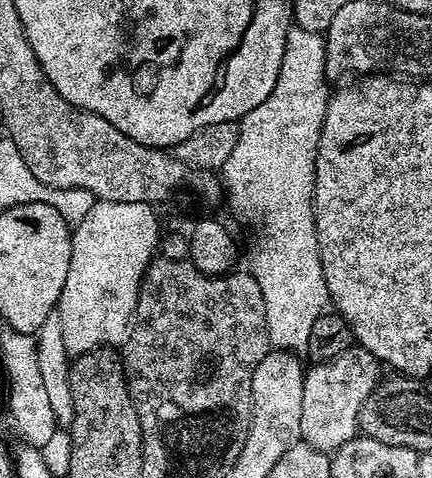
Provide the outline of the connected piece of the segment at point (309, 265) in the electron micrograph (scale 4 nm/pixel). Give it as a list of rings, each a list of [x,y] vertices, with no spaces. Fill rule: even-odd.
[[[298,26],[289,30],[277,82],[269,98],[238,121],[237,146],[230,151],[221,169],[221,188],[225,196],[227,192],[227,204],[232,214],[259,227],[259,233],[251,244],[249,271],[257,286],[261,286],[261,298],[265,298],[267,333],[272,345],[279,350],[306,349],[309,329],[329,304],[315,229],[315,163],[329,99],[326,45],[326,39],[320,33]]]

